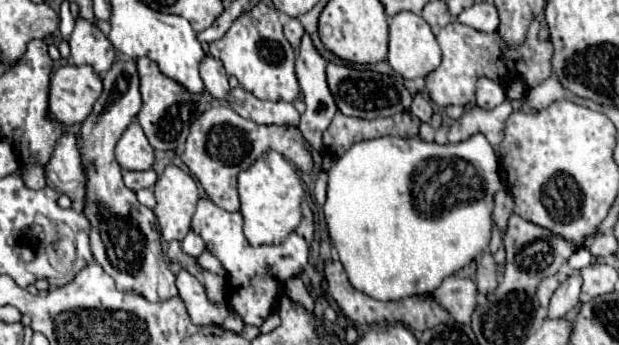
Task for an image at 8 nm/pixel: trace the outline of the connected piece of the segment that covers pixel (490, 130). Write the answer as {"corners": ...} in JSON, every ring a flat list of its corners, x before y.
{"corners":[[505,101,503,105,485,111,481,107,471,107,467,109,457,121,451,123,449,127,449,141,451,143,459,143,469,139,475,133,483,133,487,137,487,141,499,149,499,143,503,139,503,129,505,129,505,121,511,115,511,101]]}

